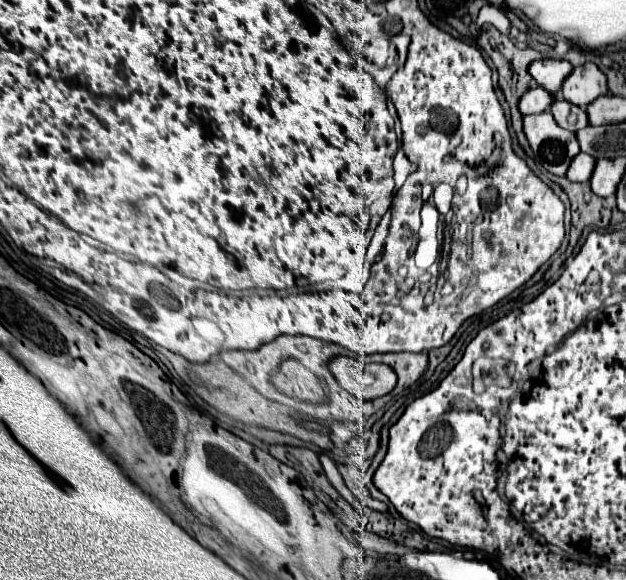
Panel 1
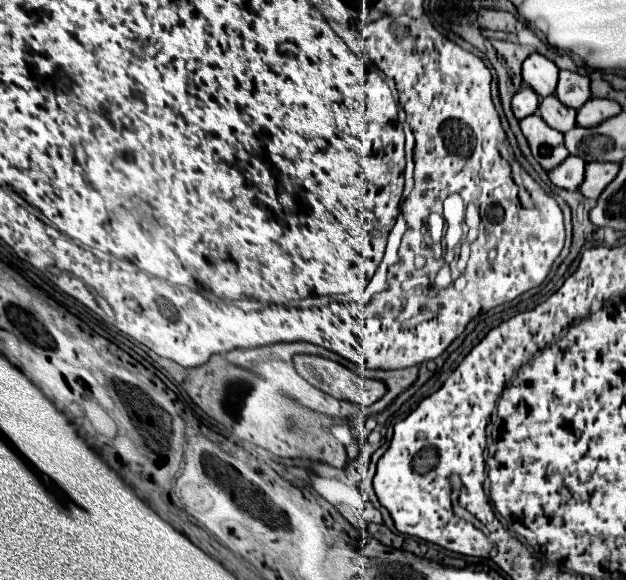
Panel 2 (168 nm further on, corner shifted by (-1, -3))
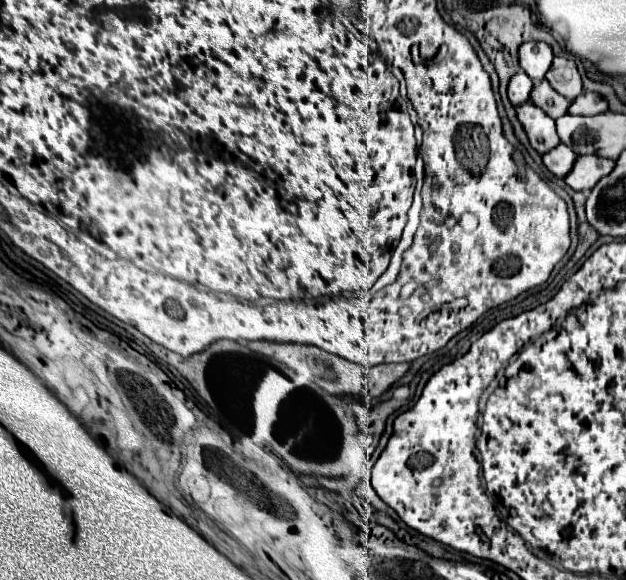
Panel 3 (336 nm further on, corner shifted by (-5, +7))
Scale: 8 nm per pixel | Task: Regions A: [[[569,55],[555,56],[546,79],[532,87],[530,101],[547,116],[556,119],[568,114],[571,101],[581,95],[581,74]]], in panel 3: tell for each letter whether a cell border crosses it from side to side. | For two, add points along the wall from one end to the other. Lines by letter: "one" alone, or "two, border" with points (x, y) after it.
A: two, border (546, 79), (553, 88), (570, 101)

